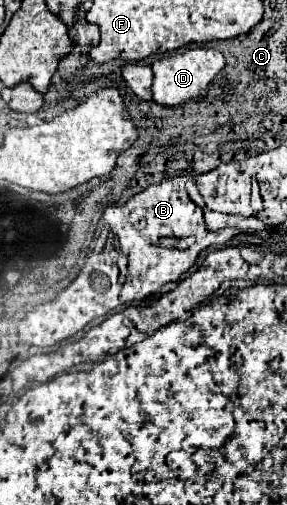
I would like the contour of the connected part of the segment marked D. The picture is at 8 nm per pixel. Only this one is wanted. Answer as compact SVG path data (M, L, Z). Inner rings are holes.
M187 47L169 57L163 57L153 63L153 101L163 107L179 107L187 101L197 101L207 95L209 83L225 67L225 57L217 49L205 47Z

